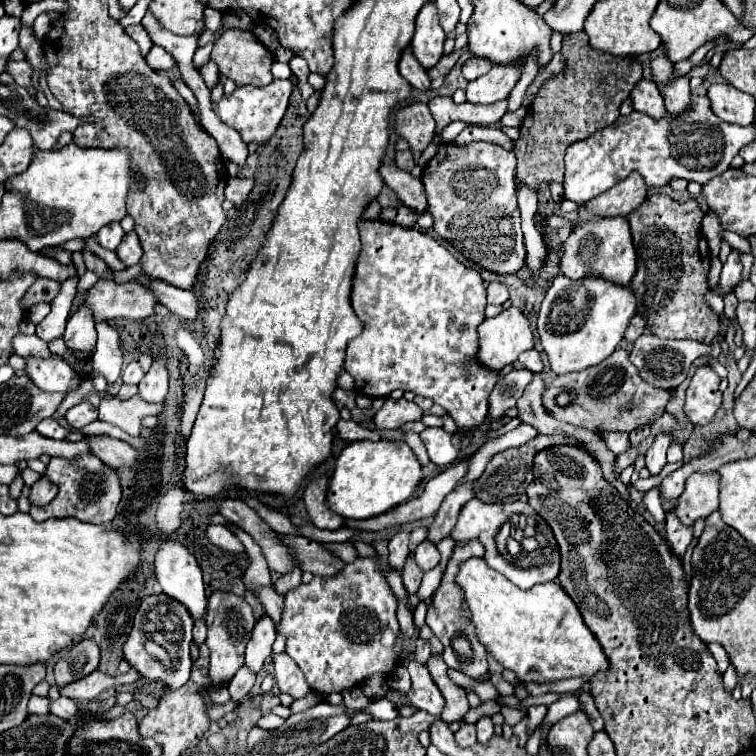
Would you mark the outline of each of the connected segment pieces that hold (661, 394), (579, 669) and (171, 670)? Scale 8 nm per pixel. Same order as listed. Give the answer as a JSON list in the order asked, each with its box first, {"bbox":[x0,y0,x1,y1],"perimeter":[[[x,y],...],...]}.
[{"bbox":[544,349,670,433],"perimeter":[[[616,349],[602,363],[588,367],[586,371],[556,377],[544,393],[544,407],[552,411],[554,419],[590,431],[630,433],[638,425],[654,423],[666,411],[668,403],[670,391],[646,383],[630,363],[630,353],[626,349]]]},{"bbox":[456,559,610,685],"perimeter":[[[484,559],[464,561],[456,581],[466,593],[478,639],[502,667],[512,669],[522,681],[540,685],[574,677],[590,681],[596,673],[610,669],[594,633],[586,627],[578,607],[558,583],[540,583],[522,591],[504,575],[490,569]]]},{"bbox":[124,593,192,687],"perimeter":[[[166,593],[148,595],[134,617],[132,631],[124,643],[124,659],[140,671],[140,675],[166,683],[170,687],[182,687],[190,677],[190,641],[192,641],[192,623],[190,611],[182,607],[176,599],[170,599]]]}]

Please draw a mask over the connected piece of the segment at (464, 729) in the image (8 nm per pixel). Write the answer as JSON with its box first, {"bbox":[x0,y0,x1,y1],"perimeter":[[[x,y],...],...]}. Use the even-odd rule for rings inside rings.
{"bbox":[456,723,476,747],"perimeter":[[[464,723],[458,731],[456,731],[456,741],[460,747],[472,747],[476,743],[476,731],[474,725]]]}

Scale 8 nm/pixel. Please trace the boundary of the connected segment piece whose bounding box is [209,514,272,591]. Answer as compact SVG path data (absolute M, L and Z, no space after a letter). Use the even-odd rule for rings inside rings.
M220 514L211 516L209 518L209 524L222 524L227 526L231 531L234 531L234 533L238 535L238 539L244 543L244 547L246 547L246 551L248 551L246 555L248 555L248 559L250 559L250 565L248 565L246 575L244 575L244 583L246 583L246 589L248 589L248 591L250 591L254 585L272 585L266 559L262 559L260 547L254 543L254 539L252 539L246 531L231 524Z

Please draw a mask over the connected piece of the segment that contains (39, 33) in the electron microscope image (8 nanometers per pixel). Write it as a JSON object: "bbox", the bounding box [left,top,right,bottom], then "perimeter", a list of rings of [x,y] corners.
{"bbox":[33,12,50,40],"perimeter":[[[44,12],[40,14],[34,21],[33,29],[36,37],[40,40],[45,39],[45,35],[49,32],[50,21],[48,18],[48,13]]]}

